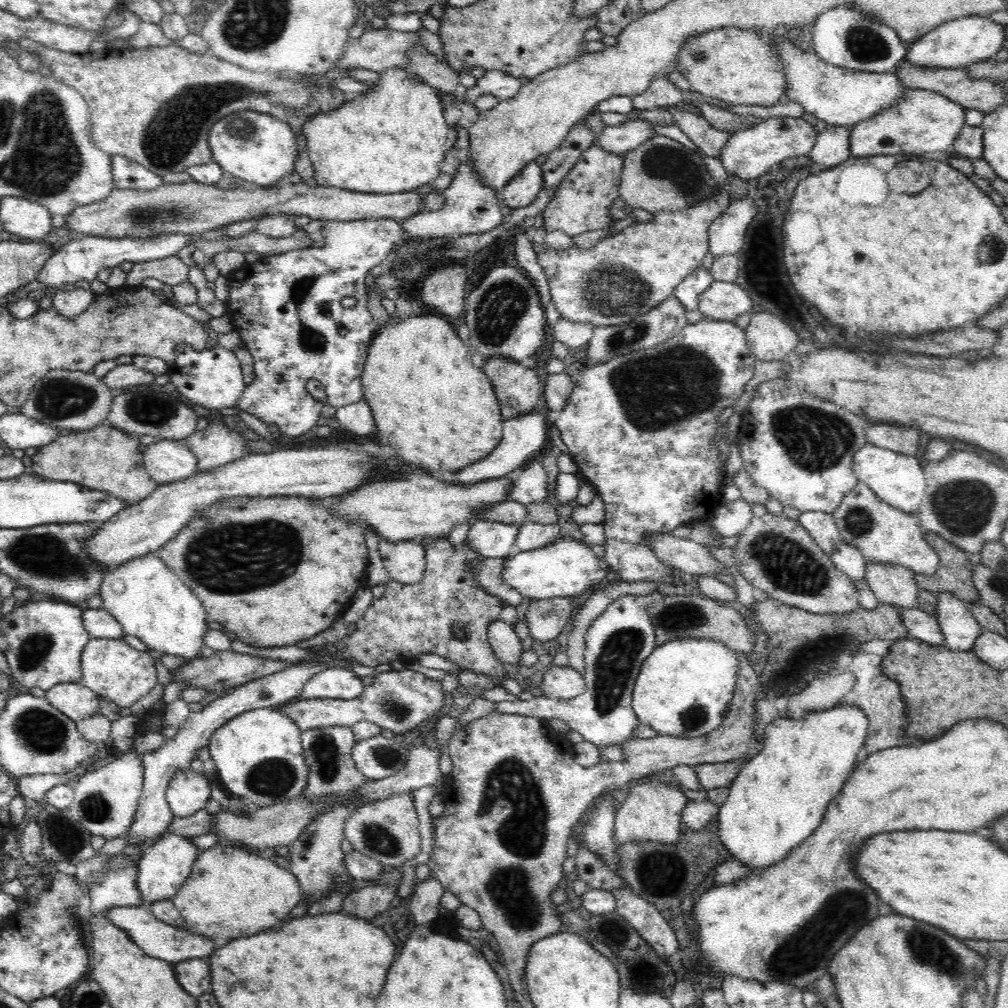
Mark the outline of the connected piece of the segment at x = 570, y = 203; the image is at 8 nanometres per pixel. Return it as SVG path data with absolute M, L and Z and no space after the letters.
M592 145L577 160L576 165L568 172L555 188L548 204L542 209L543 229L549 233L561 230L571 237L608 228L614 221L610 215L610 206L620 197L620 176L624 171L624 155L608 152Z

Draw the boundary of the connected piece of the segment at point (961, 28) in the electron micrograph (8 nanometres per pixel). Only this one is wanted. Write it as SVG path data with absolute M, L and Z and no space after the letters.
M963 17L936 26L908 47L905 61L918 68L963 68L993 58L1006 40L1006 26L988 17Z

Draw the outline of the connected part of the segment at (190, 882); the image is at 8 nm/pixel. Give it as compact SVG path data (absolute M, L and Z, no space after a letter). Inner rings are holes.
M218 843L197 858L192 873L173 901L192 933L214 941L216 949L234 938L264 932L296 908L302 896L299 881L288 866L242 851L236 845Z

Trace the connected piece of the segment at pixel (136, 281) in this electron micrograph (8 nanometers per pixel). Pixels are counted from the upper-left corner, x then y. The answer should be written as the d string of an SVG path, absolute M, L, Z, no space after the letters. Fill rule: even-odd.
M178 256L134 263L125 285L138 287L146 278L155 278L164 284L176 286L188 281L188 265Z

